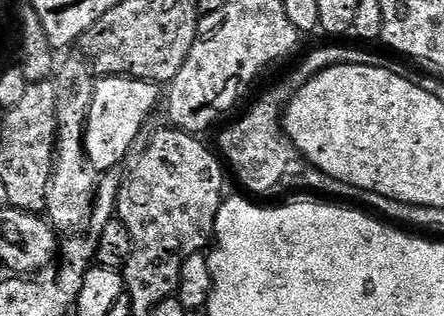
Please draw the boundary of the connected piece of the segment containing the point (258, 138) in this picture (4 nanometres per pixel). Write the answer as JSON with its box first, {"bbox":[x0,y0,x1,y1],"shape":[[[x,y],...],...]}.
{"bbox":[218,47,336,201],"shape":[[[319,47],[311,51],[288,75],[283,75],[236,123],[231,123],[219,135],[218,154],[222,162],[235,174],[235,179],[248,191],[248,196],[259,201],[271,201],[282,191],[299,191],[317,179],[316,172],[301,158],[291,145],[281,122],[283,112],[291,98],[317,73],[336,66],[335,51],[331,47]]]}

